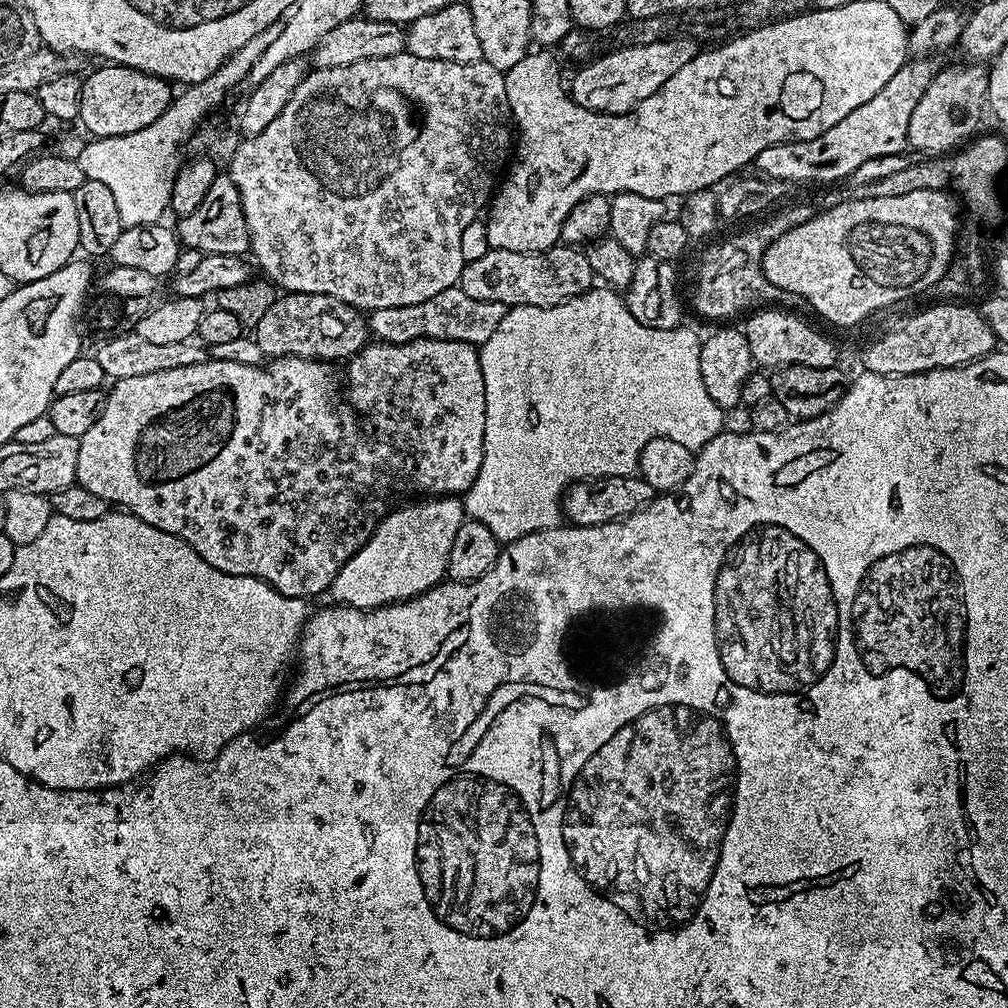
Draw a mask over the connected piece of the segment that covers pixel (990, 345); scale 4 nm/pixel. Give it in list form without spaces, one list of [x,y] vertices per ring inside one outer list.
[[[938,302],[933,308],[924,308],[916,312],[901,328],[880,336],[864,352],[863,367],[870,372],[883,376],[913,376],[916,372],[929,372],[935,368],[957,368],[960,364],[969,364],[978,358],[988,355],[997,347],[996,335],[986,326],[980,312],[975,308],[967,308],[967,303]]]

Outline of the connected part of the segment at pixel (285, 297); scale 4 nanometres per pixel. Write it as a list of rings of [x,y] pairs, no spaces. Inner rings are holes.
[[[284,292],[277,295],[270,310],[259,319],[255,326],[256,344],[265,352],[265,357],[279,358],[281,356],[297,356],[307,360],[345,361],[351,359],[366,345],[370,333],[365,315],[361,309],[350,306],[333,296],[326,294],[306,294],[305,292]]]

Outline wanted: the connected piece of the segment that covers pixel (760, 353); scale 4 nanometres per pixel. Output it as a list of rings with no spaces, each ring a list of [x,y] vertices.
[[[756,310],[748,318],[749,320],[742,324],[742,331],[746,334],[746,342],[750,342],[750,354],[753,361],[761,369],[775,370],[790,367],[792,364],[810,367],[837,367],[835,346],[818,329],[811,328],[806,321],[799,320],[796,316],[791,316],[788,310]]]

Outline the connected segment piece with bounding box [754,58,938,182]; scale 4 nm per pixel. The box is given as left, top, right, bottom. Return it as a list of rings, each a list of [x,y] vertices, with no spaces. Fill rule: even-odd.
[[[912,58],[904,63],[858,110],[850,110],[838,126],[830,126],[818,138],[798,140],[790,144],[775,144],[756,155],[754,168],[770,180],[840,180],[851,172],[859,170],[863,164],[871,160],[880,160],[883,156],[896,156],[908,148],[908,131],[910,130],[910,114],[914,114],[914,106],[926,94],[926,86],[930,86],[932,77],[936,75],[937,65],[932,65],[928,58]]]

